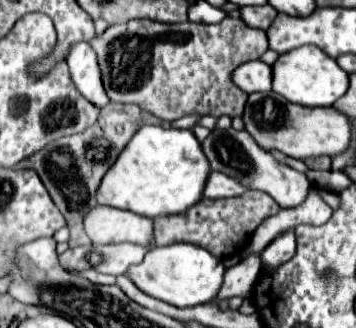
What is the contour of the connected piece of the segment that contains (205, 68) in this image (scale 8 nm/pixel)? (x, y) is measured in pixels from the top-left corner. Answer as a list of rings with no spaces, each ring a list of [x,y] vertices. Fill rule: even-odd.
[[[226,16],[222,22],[210,26],[194,22],[164,24],[156,20],[130,20],[126,24],[108,26],[100,36],[94,36],[90,44],[98,54],[102,82],[108,98],[112,102],[136,104],[166,122],[174,122],[192,112],[200,116],[210,114],[216,118],[222,114],[228,114],[230,118],[242,114],[248,94],[236,88],[232,82],[232,72],[244,62],[258,60],[268,50],[266,32],[250,28],[238,16]]]

